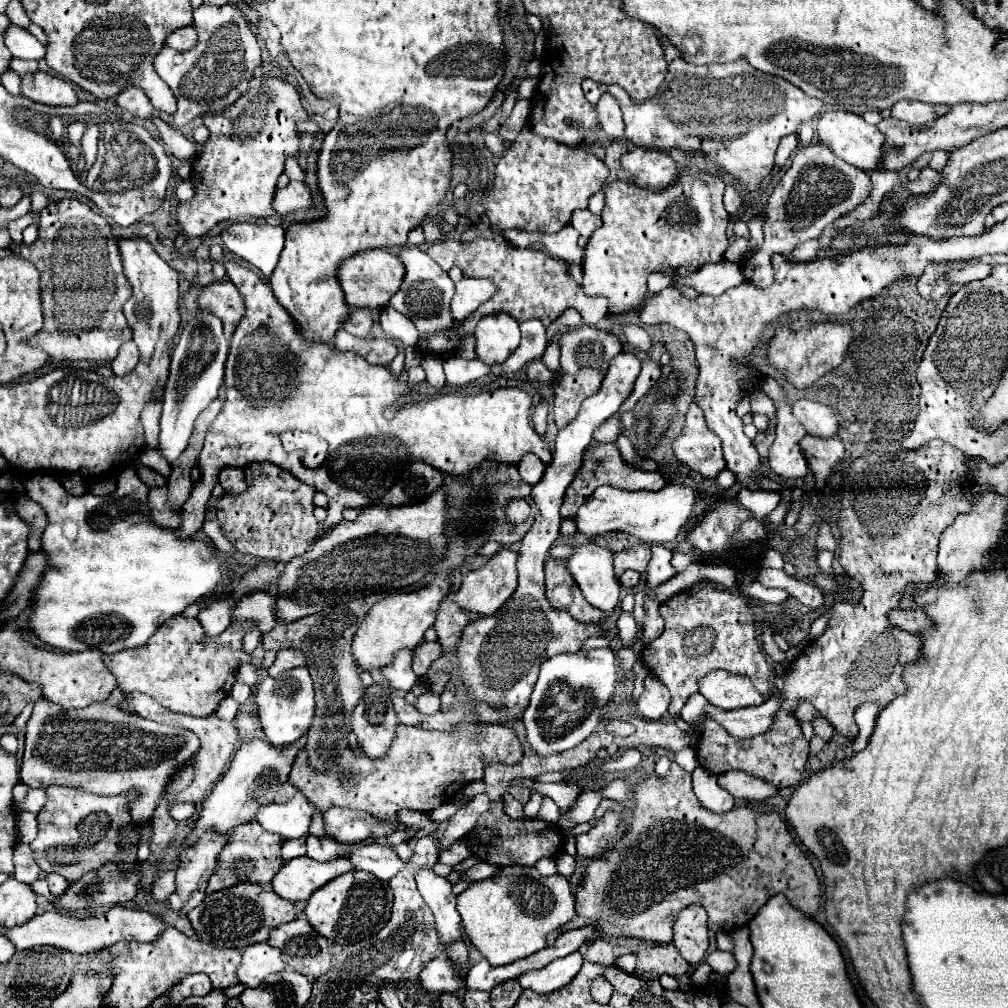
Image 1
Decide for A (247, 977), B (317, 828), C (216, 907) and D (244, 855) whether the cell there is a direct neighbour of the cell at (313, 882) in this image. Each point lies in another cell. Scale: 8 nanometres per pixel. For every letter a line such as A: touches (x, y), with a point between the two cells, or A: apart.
A: apart
B: apart
C: touches (281, 895)
D: touches (275, 874)

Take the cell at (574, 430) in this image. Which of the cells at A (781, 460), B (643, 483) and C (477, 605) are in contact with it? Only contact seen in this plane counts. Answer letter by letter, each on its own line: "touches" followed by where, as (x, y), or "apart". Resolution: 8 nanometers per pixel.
A: apart
B: touches (578, 467)
C: touches (510, 595)

